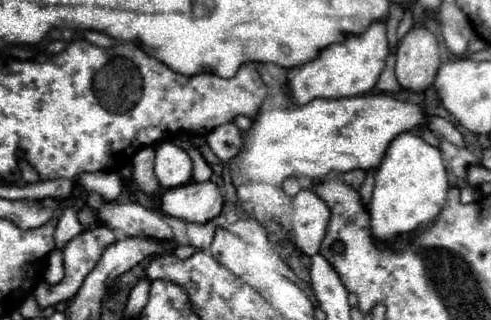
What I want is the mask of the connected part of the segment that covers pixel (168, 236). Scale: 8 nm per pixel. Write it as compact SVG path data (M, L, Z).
M88 194L86 204L98 210L100 220L108 228L118 228L126 236L174 244L174 234L166 220L158 212L152 212L136 202L104 202L98 194Z

